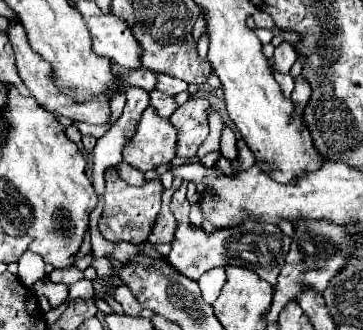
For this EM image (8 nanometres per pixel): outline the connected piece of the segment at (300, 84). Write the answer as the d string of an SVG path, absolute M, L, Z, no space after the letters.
M298 77L296 87L294 87L292 95L290 95L292 101L298 105L298 113L304 113L304 107L308 105L308 99L310 99L310 93L312 93L312 89L310 89L308 81L304 77Z

